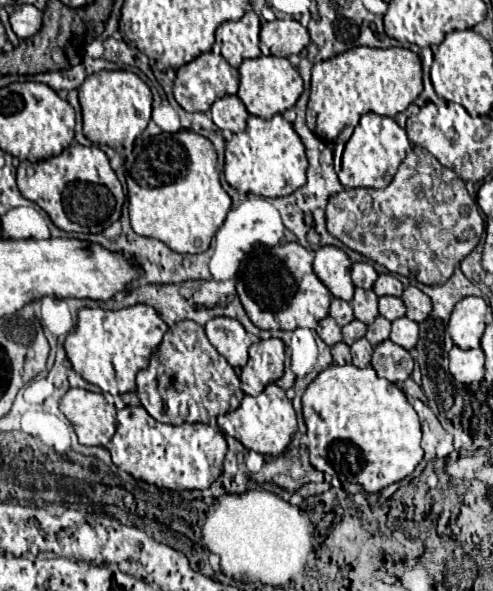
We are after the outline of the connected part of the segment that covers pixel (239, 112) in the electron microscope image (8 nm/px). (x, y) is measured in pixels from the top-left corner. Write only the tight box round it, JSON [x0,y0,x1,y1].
[210,96,250,132]

